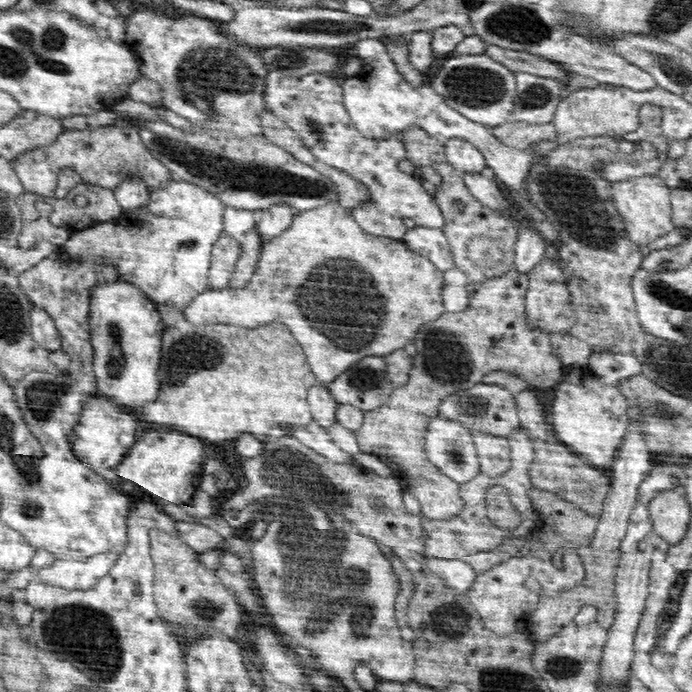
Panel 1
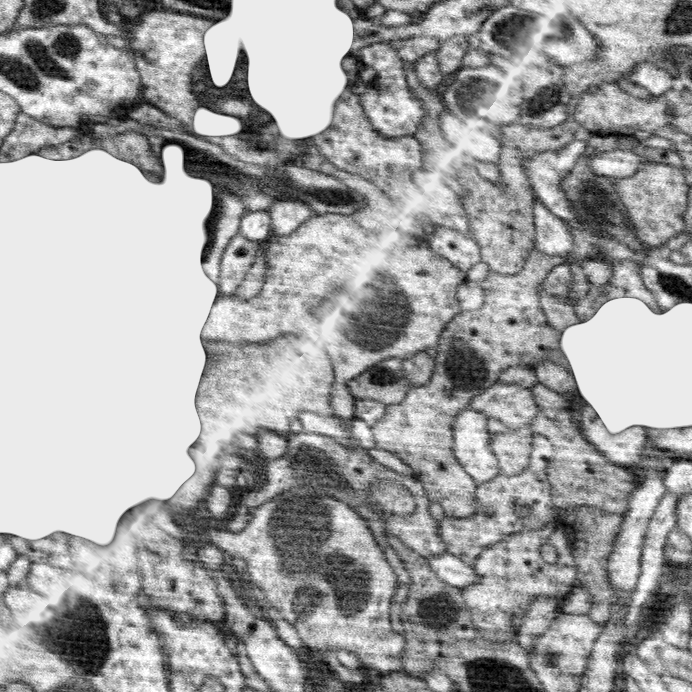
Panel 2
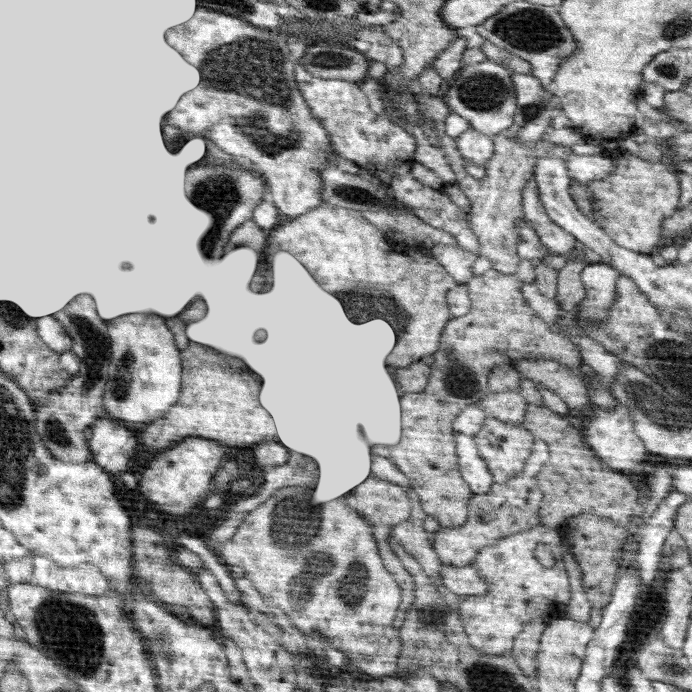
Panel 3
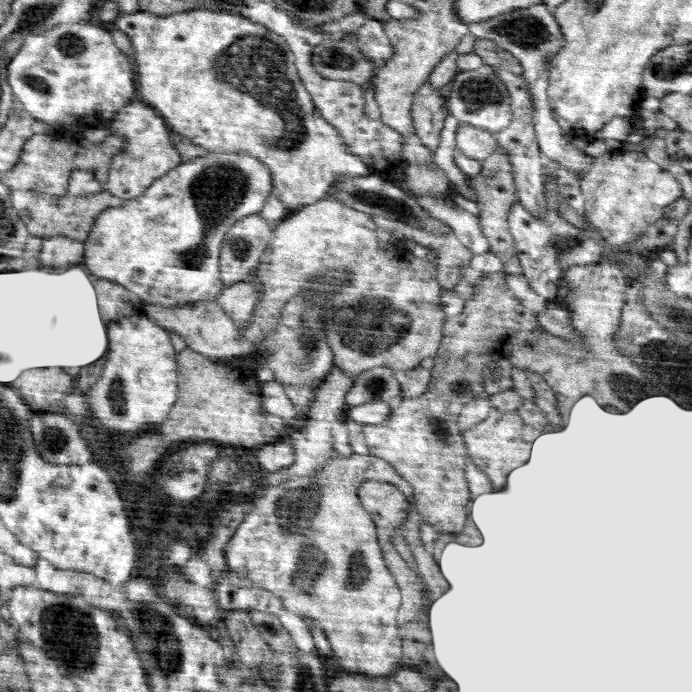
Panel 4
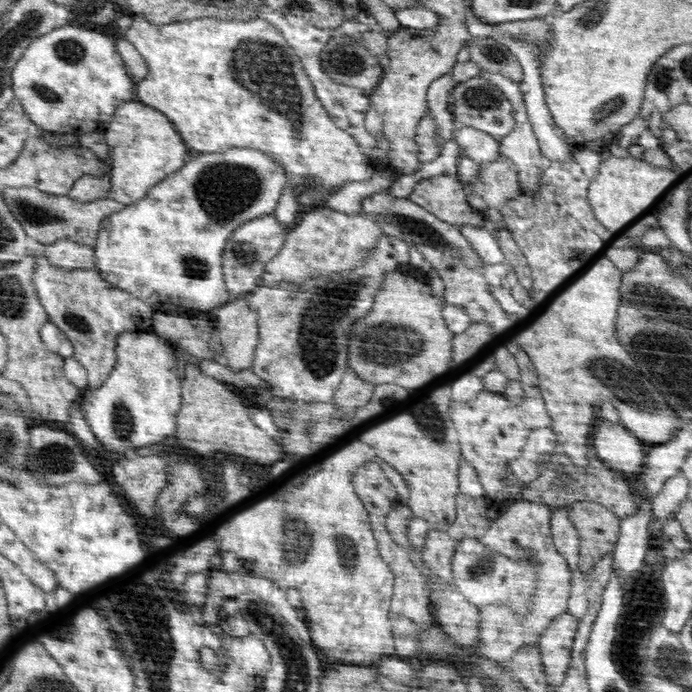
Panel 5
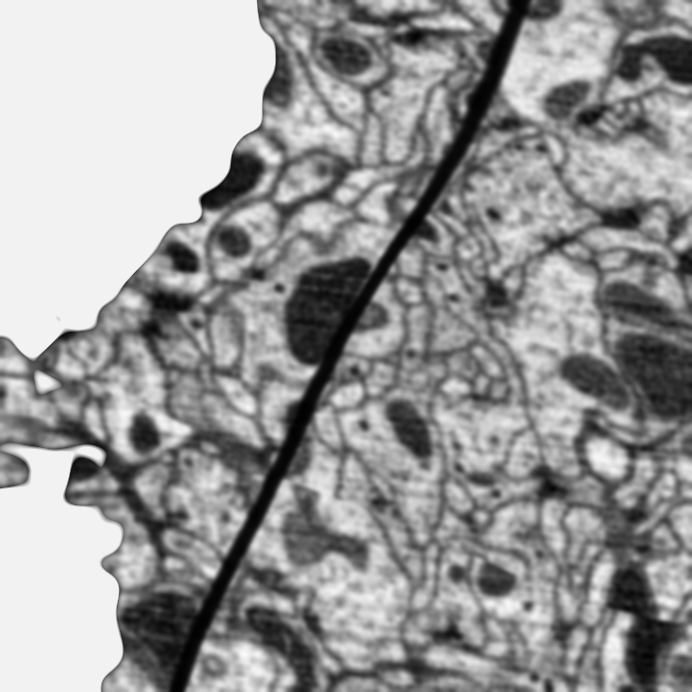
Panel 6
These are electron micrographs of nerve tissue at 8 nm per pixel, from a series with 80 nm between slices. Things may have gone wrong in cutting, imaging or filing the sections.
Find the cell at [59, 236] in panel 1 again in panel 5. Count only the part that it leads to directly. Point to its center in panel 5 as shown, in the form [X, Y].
[9, 291]

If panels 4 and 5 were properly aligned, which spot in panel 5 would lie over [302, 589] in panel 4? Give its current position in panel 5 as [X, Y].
[293, 577]

